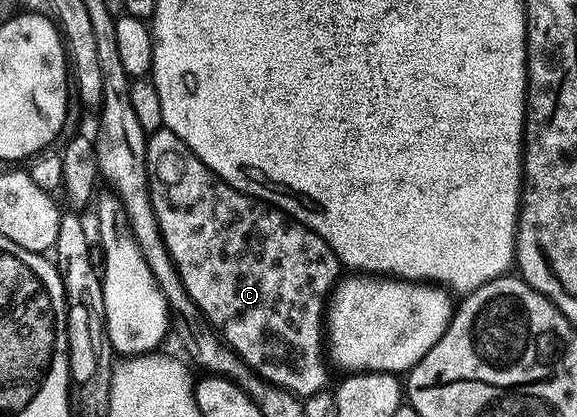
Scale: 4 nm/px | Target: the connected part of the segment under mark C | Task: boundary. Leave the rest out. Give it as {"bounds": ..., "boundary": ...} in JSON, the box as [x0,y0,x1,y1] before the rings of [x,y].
{"bounds":[145,126,339,398],"boundary":[[[162,126],[159,131],[152,133],[145,142],[145,165],[149,175],[149,197],[151,206],[155,210],[155,218],[159,222],[159,230],[165,245],[169,250],[169,256],[173,259],[173,264],[177,267],[181,281],[193,301],[199,306],[199,310],[205,315],[205,319],[213,325],[219,333],[222,341],[237,353],[237,357],[248,368],[253,369],[258,376],[276,385],[277,388],[285,388],[298,398],[314,396],[316,392],[322,391],[326,385],[325,366],[323,360],[323,315],[327,310],[327,297],[331,289],[339,279],[339,261],[337,256],[311,230],[307,224],[298,224],[291,216],[286,216],[279,208],[274,208],[272,204],[266,204],[264,200],[258,200],[256,196],[248,192],[234,192],[228,184],[217,179],[205,163],[200,160],[195,153],[175,133],[167,127]]]}

